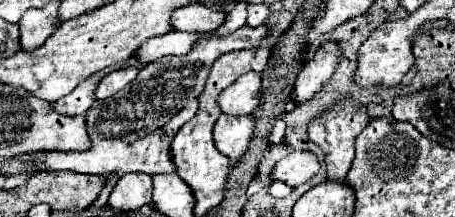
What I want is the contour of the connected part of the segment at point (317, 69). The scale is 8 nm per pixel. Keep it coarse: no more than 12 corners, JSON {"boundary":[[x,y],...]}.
{"boundary":[[327,42],[297,76],[293,100],[303,104],[323,90],[339,62]]}

